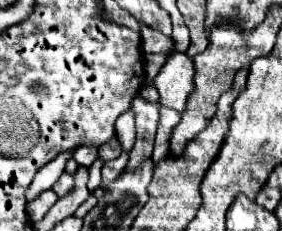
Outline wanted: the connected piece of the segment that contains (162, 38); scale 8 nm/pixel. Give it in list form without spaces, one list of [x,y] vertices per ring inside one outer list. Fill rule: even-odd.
[[[139,21],[139,25],[141,25],[141,51],[143,53],[163,53],[163,55],[169,55],[169,53],[175,51],[171,37],[151,29],[143,21]]]

